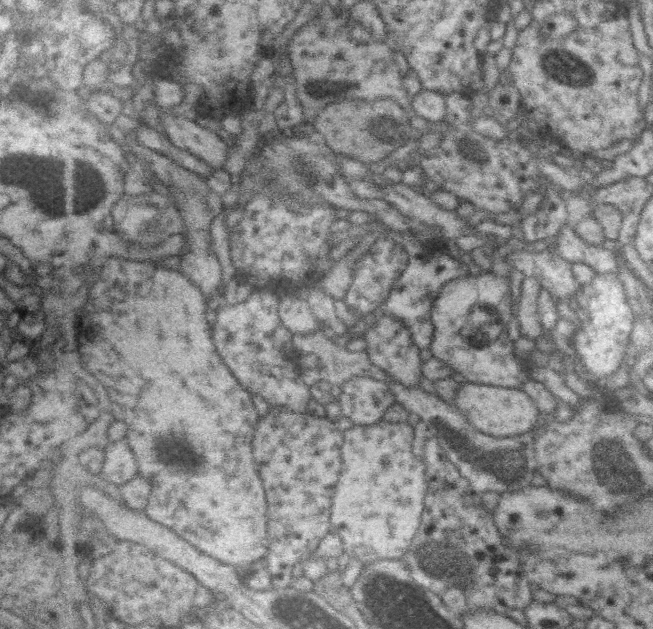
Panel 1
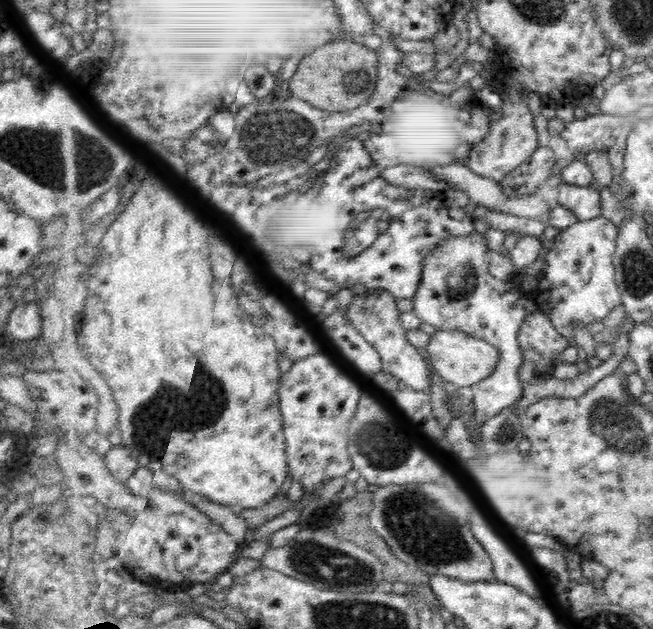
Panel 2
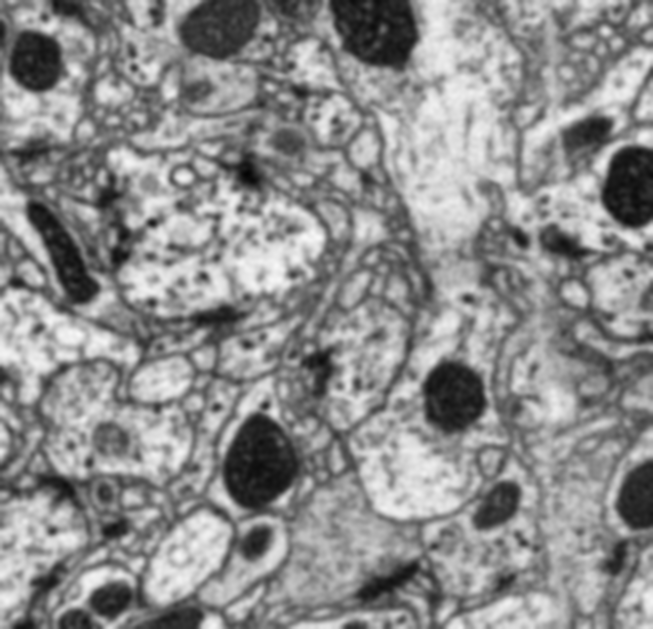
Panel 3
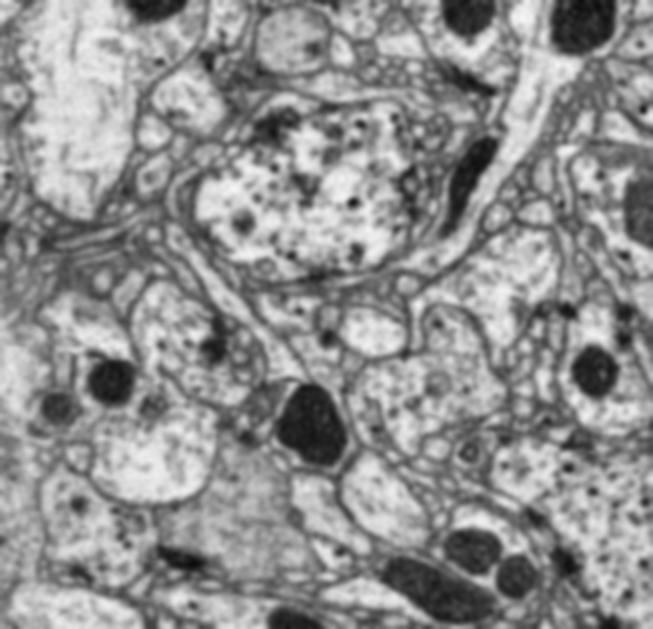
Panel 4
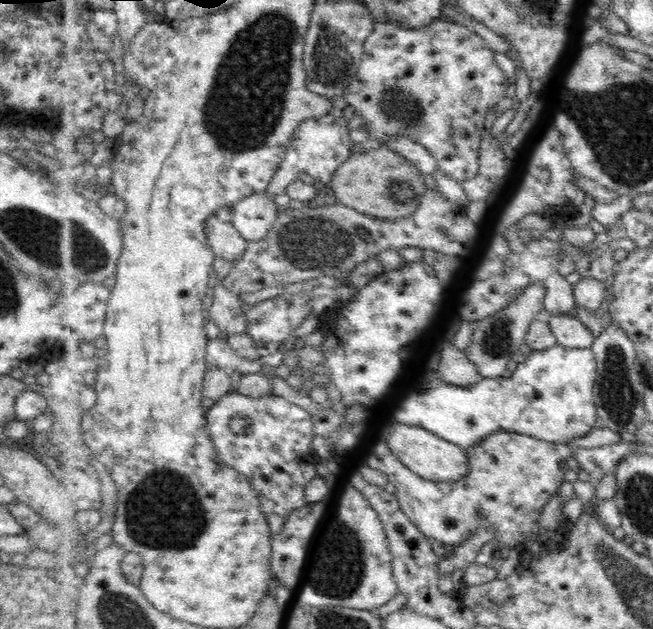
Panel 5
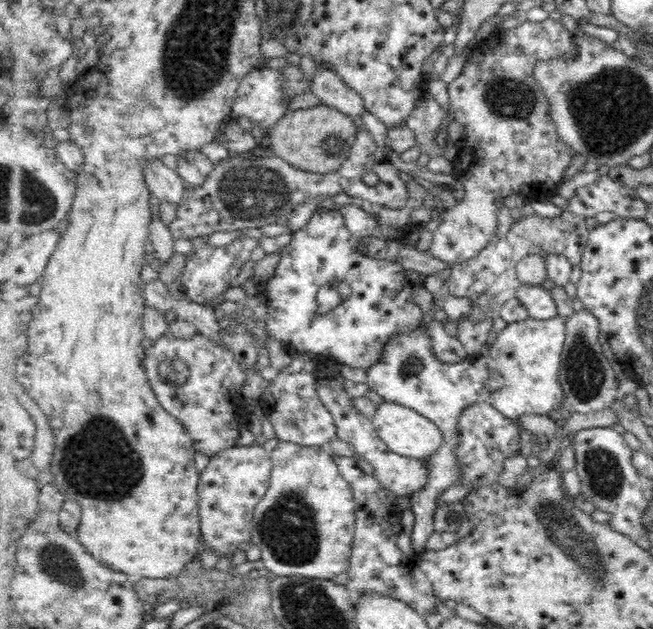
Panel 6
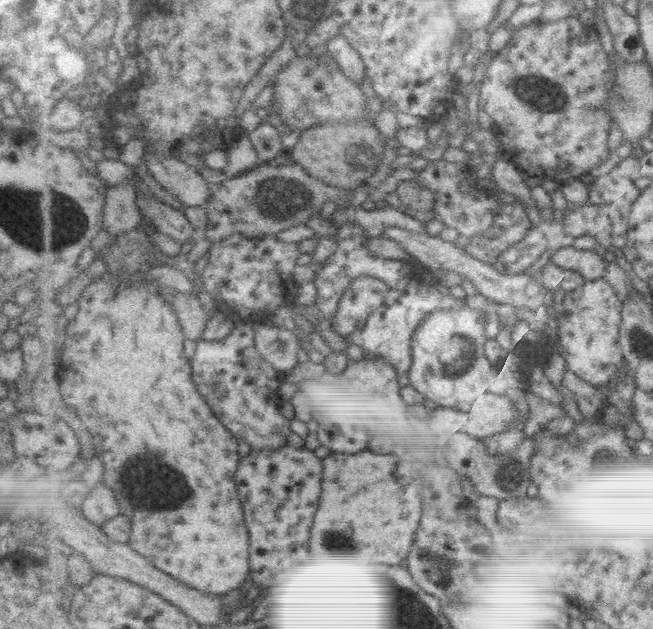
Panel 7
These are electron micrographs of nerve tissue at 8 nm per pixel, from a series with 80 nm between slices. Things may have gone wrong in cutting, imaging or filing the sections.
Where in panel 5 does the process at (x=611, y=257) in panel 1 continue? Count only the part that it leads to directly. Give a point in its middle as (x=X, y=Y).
(x=572, y=333)

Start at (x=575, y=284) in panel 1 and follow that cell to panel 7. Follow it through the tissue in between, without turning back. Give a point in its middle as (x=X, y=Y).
(x=521, y=290)

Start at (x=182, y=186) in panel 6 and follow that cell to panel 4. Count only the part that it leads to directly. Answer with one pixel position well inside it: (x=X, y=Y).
(x=154, y=134)

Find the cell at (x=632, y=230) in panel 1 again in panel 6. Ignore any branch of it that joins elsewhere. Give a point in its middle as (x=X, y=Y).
(x=569, y=234)

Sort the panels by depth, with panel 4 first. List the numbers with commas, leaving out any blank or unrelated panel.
4, 3, 5, 6, 2, 7, 1

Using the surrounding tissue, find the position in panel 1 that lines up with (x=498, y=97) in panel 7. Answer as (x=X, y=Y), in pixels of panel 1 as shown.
(x=523, y=70)

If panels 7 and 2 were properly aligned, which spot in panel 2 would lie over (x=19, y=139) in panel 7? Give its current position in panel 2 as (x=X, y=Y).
(x=38, y=83)

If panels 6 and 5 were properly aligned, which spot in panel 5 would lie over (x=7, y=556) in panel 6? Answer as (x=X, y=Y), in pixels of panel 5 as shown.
(x=70, y=608)

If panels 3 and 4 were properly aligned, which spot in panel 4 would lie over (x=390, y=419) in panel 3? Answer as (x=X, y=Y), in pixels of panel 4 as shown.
(x=178, y=402)

